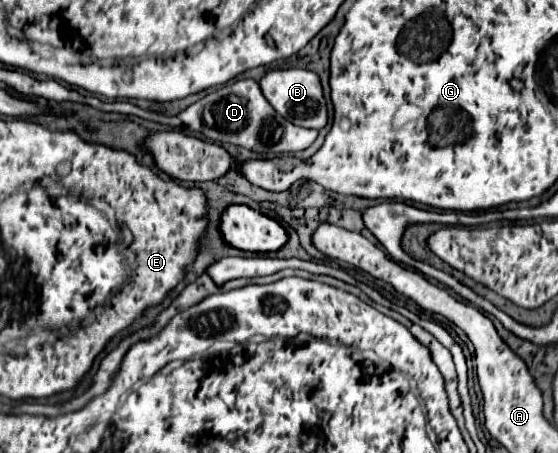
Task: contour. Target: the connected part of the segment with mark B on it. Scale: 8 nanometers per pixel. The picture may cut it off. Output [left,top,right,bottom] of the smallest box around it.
[260,67,328,129]

